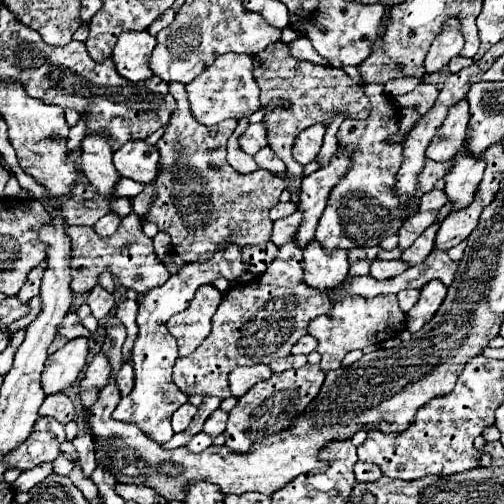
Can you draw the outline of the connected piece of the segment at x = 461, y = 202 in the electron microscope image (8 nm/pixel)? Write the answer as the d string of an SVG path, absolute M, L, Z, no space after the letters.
M460 150L460 154L456 154L454 160L456 160L454 166L444 176L446 180L444 192L452 202L452 212L472 204L472 198L478 190L484 172L484 158L472 158L466 150Z

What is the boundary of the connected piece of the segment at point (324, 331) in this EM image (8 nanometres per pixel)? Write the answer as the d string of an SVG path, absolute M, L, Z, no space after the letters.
M376 296L376 298L342 298L334 302L328 314L314 318L308 324L308 334L318 340L318 352L322 356L320 368L324 372L336 370L342 364L342 358L350 350L362 350L370 344L380 344L406 328L406 314L398 306L396 296Z

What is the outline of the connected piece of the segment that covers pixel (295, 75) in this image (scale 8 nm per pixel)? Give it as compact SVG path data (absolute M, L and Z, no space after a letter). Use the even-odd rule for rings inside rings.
M282 40L276 42L274 46L268 46L252 60L254 60L254 80L260 86L260 108L266 108L264 124L268 126L268 146L286 164L288 176L302 178L304 166L300 166L292 158L294 140L302 130L314 126L314 122L322 122L324 126L328 126L332 116L336 114L356 120L368 118L370 114L370 102L360 82L354 82L342 68L316 66L312 62L296 60L294 56L290 56L290 48ZM276 100L288 100L290 106L288 108L278 106L274 104Z

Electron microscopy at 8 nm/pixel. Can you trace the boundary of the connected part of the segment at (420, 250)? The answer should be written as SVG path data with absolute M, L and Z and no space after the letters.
M438 222L432 224L408 250L402 252L400 260L408 262L408 266L416 266L420 262L424 262L424 258L432 252L434 248L434 238L436 238L436 230L438 230Z

